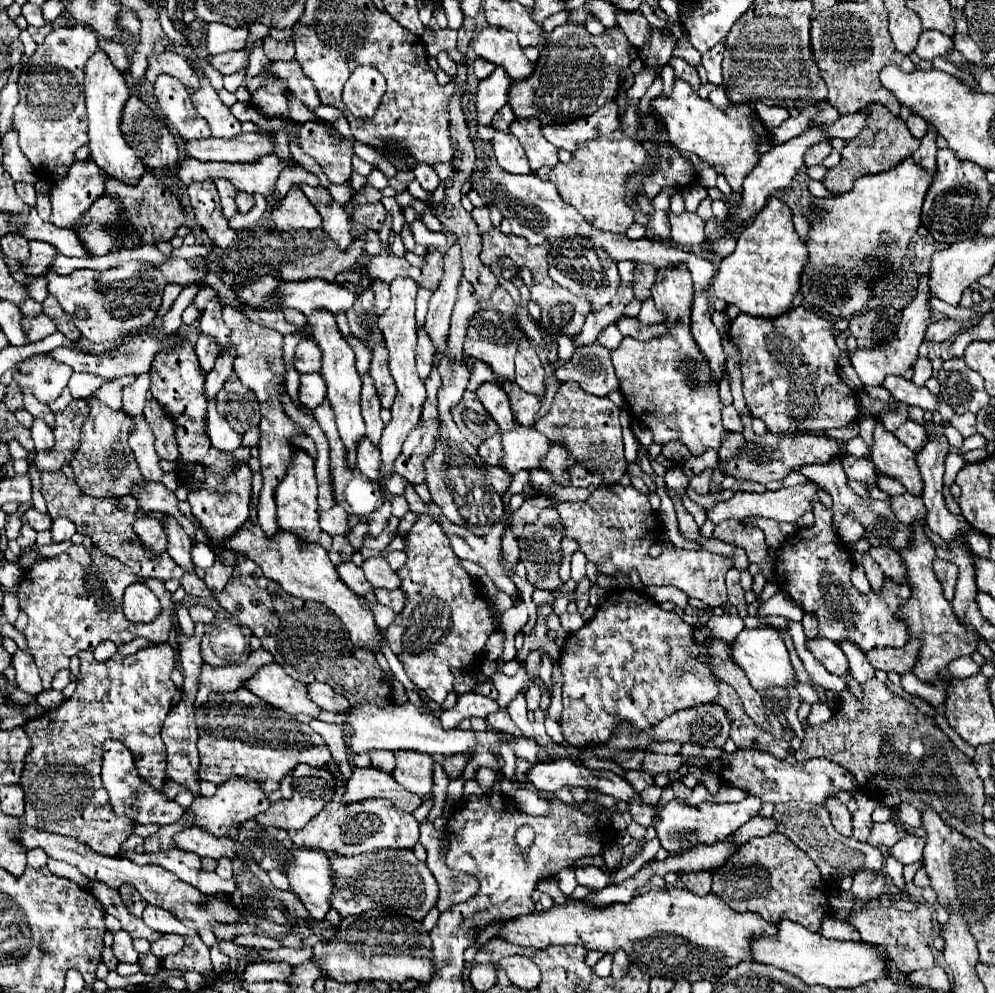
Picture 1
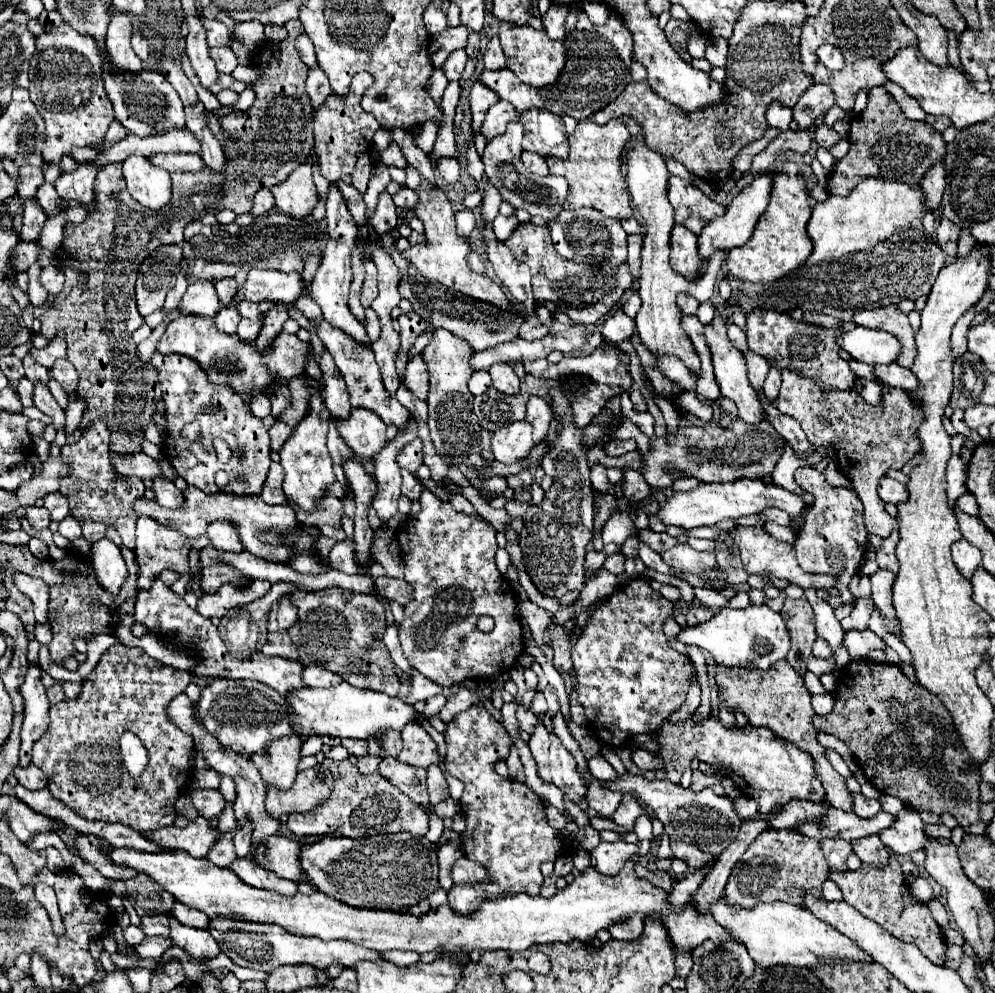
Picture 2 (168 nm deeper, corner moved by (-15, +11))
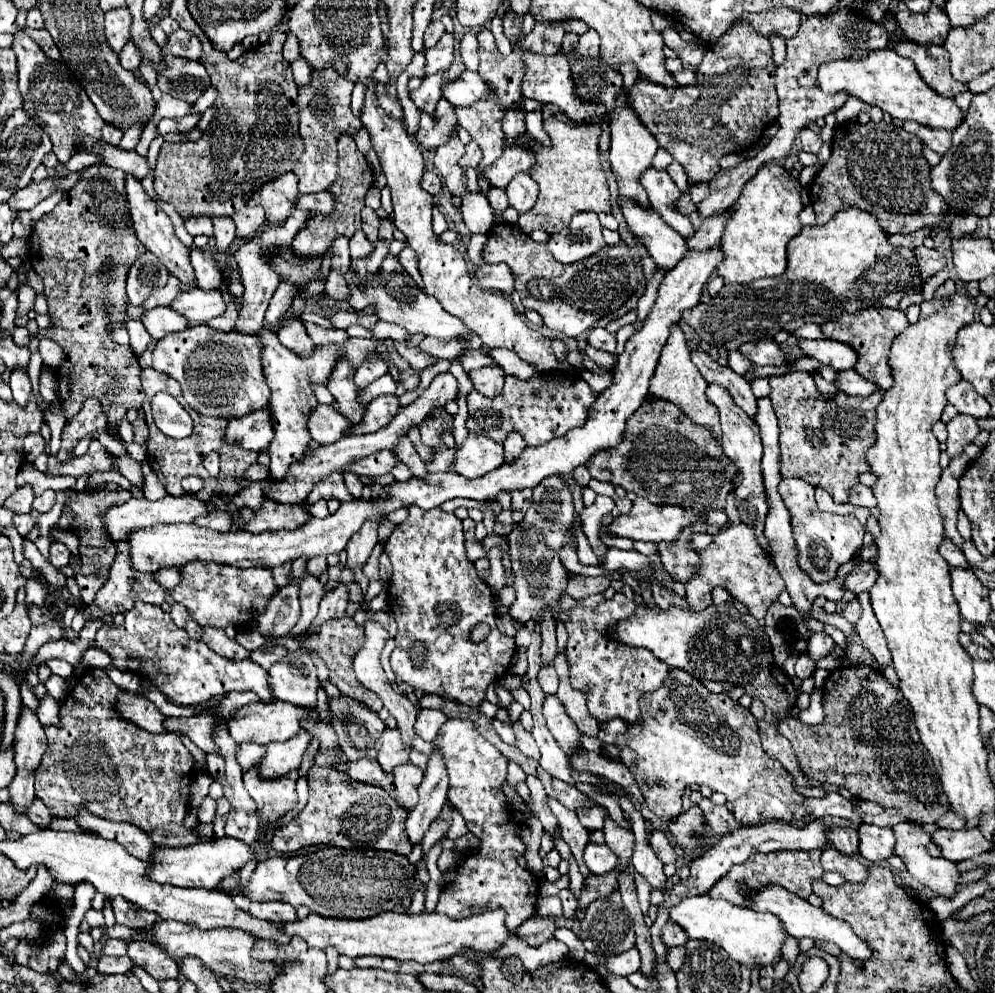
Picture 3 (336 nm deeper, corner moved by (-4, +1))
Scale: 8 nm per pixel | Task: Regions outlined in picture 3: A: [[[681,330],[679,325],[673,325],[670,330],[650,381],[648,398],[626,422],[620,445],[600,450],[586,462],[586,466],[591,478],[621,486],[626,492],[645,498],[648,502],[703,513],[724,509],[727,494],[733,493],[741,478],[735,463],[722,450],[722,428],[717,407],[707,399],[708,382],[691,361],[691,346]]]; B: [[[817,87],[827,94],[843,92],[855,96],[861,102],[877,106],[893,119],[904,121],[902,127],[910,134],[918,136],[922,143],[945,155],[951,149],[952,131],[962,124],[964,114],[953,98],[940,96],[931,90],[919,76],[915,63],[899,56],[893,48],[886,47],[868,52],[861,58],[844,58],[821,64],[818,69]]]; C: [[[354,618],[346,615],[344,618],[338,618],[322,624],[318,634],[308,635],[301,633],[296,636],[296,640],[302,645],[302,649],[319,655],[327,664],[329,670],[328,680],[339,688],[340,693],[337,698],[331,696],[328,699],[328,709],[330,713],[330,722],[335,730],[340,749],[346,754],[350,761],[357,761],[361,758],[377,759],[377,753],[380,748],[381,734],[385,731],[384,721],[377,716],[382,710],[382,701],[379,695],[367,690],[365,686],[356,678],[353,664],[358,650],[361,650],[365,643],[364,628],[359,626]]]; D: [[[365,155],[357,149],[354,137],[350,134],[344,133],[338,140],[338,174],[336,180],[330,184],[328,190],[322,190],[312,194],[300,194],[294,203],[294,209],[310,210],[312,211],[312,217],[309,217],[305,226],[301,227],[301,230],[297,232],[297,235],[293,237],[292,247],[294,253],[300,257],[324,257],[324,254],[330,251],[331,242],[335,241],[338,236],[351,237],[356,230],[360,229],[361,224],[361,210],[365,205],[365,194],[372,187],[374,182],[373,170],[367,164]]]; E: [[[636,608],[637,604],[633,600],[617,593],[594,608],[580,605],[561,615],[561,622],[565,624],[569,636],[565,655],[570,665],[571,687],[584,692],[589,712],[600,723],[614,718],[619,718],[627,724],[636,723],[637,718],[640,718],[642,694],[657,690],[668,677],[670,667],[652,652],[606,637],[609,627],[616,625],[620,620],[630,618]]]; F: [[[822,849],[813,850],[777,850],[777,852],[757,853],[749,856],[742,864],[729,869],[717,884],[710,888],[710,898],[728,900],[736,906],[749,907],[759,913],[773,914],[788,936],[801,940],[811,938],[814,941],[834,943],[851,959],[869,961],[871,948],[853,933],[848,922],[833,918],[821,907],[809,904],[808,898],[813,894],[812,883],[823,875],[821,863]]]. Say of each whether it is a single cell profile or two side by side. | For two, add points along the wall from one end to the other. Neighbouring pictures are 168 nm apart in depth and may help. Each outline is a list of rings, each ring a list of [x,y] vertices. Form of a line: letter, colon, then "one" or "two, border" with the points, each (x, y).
A: two, border (648, 397), (658, 397), (670, 401), (691, 421), (697, 425), (704, 426), (721, 445)
B: two, border (904, 121), (906, 119), (913, 120), (930, 127), (939, 127), (951, 131)
C: two, border (341, 694), (360, 700), (376, 713)
D: two, border (328, 190), (335, 202), (334, 210), (328, 213), (312, 212)
E: one
F: two, border (807, 899), (781, 885), (769, 884), (750, 895), (751, 901), (748, 906)

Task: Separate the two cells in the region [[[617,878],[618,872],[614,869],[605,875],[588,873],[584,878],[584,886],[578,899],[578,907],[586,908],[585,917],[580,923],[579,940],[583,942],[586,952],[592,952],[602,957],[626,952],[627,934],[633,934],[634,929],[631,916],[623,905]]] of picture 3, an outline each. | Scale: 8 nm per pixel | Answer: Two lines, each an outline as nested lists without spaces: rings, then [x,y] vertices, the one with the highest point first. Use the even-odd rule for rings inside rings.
[[[614,869],[605,875],[588,873],[584,878],[584,886],[578,899],[578,907],[586,908],[597,898],[609,897],[610,894],[618,889],[617,878],[618,872]]]
[[[615,890],[609,897],[597,898],[586,907],[585,917],[580,923],[581,933],[579,940],[583,942],[586,952],[606,957],[608,955],[617,955],[627,950],[627,934],[633,934],[634,924],[631,921],[629,912],[623,905],[621,892]]]

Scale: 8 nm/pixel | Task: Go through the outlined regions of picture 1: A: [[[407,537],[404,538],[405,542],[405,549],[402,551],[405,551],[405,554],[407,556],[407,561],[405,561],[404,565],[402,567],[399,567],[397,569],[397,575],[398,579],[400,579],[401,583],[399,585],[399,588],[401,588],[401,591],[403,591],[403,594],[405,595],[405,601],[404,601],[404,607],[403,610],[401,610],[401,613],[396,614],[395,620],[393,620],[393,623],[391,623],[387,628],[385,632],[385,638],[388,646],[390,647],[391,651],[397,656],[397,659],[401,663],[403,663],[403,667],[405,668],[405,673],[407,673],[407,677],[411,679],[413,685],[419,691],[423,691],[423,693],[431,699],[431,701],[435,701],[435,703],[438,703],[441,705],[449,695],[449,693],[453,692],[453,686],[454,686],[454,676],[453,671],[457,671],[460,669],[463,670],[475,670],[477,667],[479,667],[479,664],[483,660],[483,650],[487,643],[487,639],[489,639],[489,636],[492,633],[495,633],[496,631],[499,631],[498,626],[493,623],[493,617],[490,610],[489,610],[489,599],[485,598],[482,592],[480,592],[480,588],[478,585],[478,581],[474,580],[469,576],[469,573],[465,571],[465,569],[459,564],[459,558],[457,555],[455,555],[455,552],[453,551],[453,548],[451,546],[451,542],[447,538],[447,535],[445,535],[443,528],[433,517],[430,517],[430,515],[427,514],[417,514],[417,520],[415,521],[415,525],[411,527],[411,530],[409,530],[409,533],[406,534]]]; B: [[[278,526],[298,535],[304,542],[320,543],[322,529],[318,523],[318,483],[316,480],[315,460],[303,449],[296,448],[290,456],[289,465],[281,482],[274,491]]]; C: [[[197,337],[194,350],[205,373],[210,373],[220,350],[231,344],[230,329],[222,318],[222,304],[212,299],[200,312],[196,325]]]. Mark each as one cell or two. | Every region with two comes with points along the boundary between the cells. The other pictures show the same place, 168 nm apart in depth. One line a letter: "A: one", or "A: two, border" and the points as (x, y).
A: one
B: one
C: two, border (197, 333), (209, 335), (221, 348)

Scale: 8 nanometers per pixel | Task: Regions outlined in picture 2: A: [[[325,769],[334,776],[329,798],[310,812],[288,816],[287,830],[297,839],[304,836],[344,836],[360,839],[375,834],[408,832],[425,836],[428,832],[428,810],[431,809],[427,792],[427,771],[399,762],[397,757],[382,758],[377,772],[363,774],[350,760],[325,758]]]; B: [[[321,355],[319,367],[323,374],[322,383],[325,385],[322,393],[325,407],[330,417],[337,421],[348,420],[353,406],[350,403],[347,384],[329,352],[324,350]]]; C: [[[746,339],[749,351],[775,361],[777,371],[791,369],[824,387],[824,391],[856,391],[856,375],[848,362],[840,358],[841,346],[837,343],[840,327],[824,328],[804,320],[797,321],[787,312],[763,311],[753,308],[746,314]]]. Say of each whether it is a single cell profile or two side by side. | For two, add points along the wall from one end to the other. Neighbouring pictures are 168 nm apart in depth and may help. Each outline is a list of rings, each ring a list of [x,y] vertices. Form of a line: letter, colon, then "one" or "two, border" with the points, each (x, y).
A: two, border (376, 772), (393, 783), (427, 811)
B: one
C: one

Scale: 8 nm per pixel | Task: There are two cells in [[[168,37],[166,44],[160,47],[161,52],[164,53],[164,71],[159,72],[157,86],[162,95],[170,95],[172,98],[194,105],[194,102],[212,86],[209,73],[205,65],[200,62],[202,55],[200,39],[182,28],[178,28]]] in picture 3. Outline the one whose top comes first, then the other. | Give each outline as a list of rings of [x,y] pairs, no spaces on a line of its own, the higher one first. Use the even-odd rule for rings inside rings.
[[[178,28],[168,37],[166,44],[160,47],[164,55],[200,61],[202,45],[196,35],[191,34],[188,30]]]
[[[164,55],[164,71],[159,72],[157,86],[162,95],[194,105],[204,92],[212,86],[205,65],[197,60]]]

